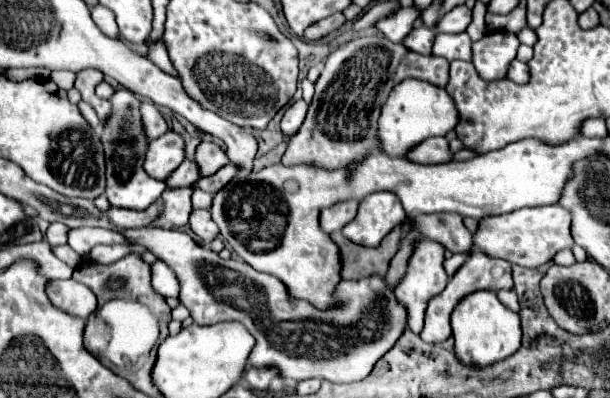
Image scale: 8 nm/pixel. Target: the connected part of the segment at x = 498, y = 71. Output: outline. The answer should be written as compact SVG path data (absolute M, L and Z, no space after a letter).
M492 31L486 33L480 41L472 45L474 57L472 63L478 75L484 81L498 81L506 77L510 61L518 51L518 37L508 31Z

